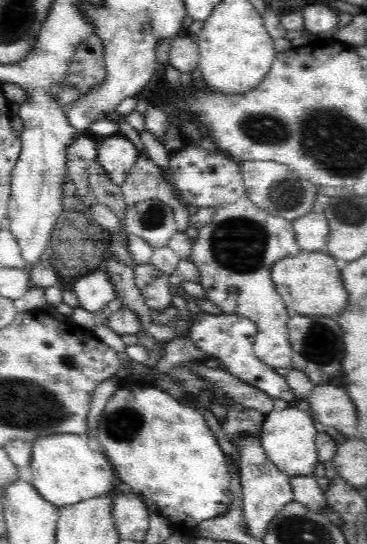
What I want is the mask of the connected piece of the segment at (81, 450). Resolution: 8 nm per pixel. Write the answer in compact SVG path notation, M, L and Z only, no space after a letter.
M55 434L37 439L32 445L32 487L58 507L72 507L78 502L108 495L114 487L114 468L107 457L90 449L84 435Z

